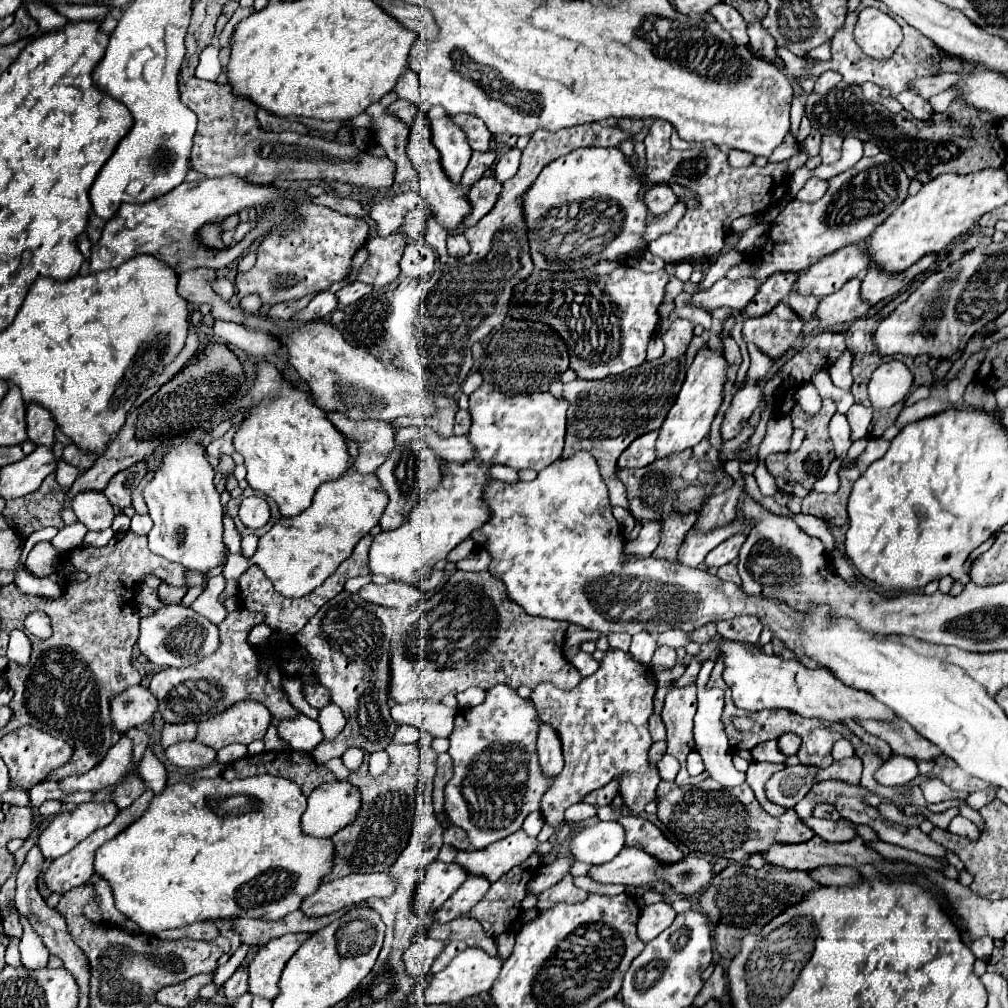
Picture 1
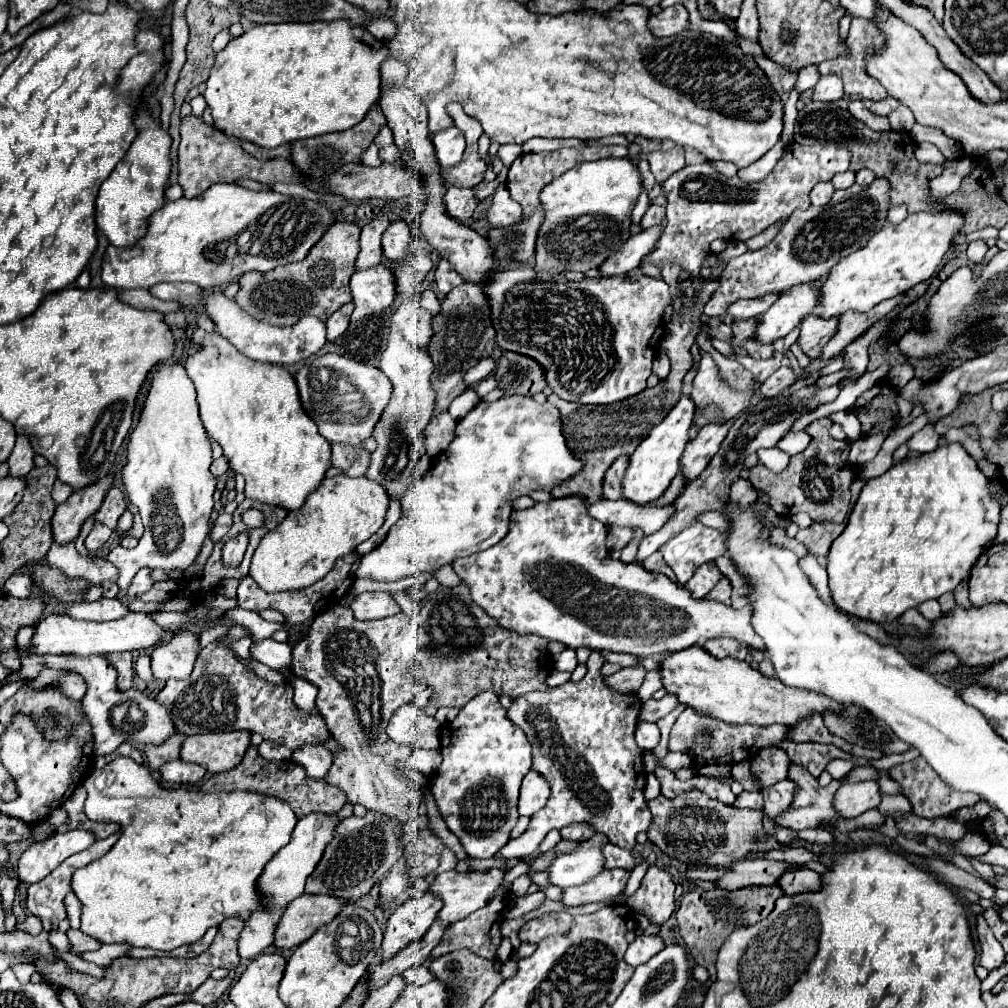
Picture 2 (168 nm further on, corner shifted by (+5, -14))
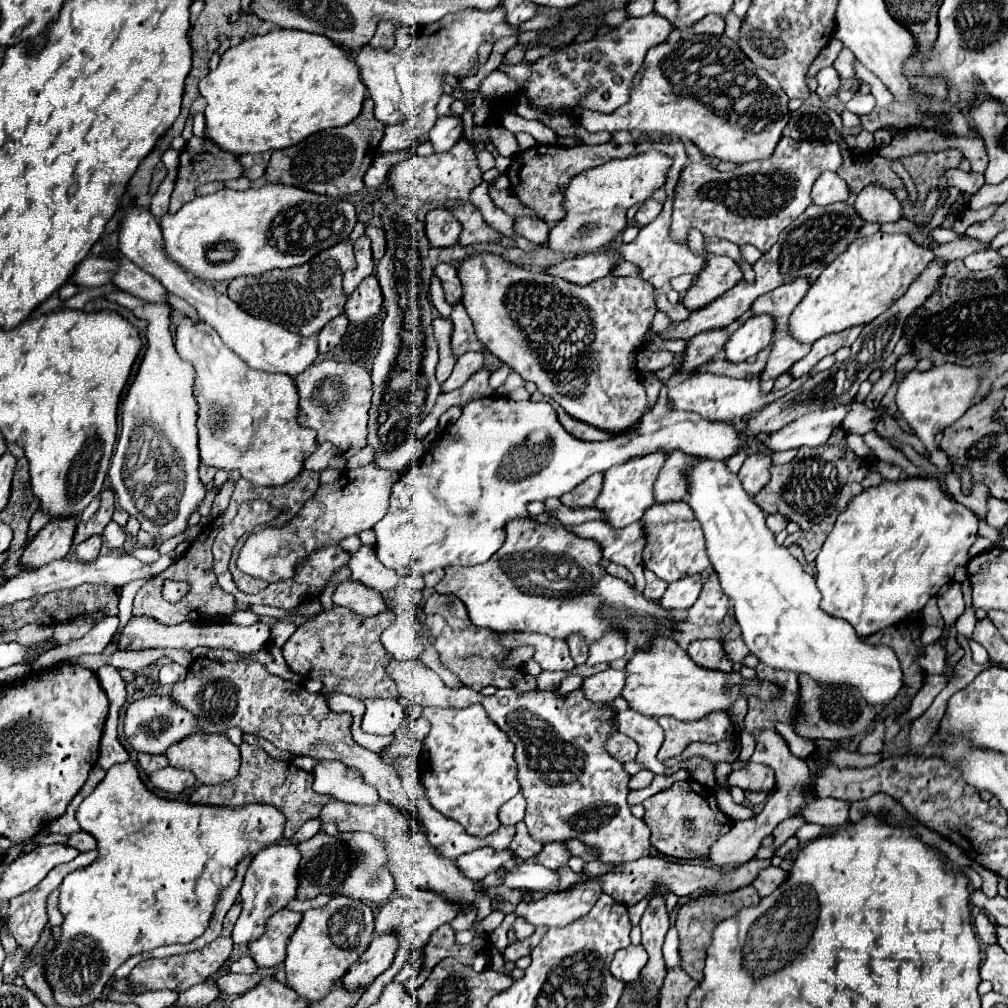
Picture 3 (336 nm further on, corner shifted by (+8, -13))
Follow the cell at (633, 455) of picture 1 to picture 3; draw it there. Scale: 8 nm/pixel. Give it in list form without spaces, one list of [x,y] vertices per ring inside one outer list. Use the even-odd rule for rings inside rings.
[[[595,473],[589,479],[585,479],[579,487],[575,487],[575,491],[569,491],[567,495],[561,495],[559,501],[561,501],[561,505],[565,505],[569,509],[591,507],[595,503],[595,497],[599,495],[601,483],[603,483],[603,475]]]

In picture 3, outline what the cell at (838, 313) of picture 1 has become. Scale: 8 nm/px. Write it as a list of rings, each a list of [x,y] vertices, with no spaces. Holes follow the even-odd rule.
[[[789,335],[771,343],[771,353],[767,357],[767,367],[759,373],[759,385],[763,393],[769,393],[775,379],[783,375],[795,361],[803,359],[811,351],[811,345],[803,345]]]

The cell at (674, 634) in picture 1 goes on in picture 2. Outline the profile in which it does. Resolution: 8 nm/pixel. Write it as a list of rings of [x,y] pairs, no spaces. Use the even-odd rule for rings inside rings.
[[[638,664],[638,666],[622,668],[620,672],[608,676],[606,684],[618,692],[636,692],[640,688],[644,676],[646,676],[646,668],[642,664]]]

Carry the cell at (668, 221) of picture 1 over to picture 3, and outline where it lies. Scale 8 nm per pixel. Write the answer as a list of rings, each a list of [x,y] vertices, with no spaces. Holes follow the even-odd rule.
[[[615,251],[595,253],[595,255],[589,253],[583,257],[573,257],[573,259],[555,263],[555,265],[547,267],[545,273],[555,279],[563,279],[563,281],[569,281],[575,285],[589,285],[589,283],[609,275],[613,265],[617,265],[617,263],[619,263],[619,255]]]

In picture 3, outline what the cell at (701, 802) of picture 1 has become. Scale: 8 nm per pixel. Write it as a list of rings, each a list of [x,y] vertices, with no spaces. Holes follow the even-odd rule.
[[[677,781],[669,789],[649,797],[643,803],[643,821],[651,829],[651,845],[661,855],[673,859],[705,859],[711,843],[729,831],[729,817],[719,811],[715,797],[709,793],[711,791],[705,793],[705,789],[695,781]]]

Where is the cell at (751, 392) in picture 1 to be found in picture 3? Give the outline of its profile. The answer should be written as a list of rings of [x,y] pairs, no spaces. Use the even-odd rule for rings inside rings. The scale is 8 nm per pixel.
[[[673,451],[667,461],[663,463],[663,469],[659,471],[655,479],[655,503],[669,503],[669,501],[681,501],[687,493],[687,483],[683,479],[683,471],[695,461],[697,457],[685,455],[683,451]]]

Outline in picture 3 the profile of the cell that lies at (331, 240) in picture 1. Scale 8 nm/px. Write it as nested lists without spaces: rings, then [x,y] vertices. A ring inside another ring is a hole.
[[[347,239],[327,251],[321,251],[305,265],[291,269],[271,269],[253,277],[237,277],[229,283],[227,295],[249,315],[279,323],[287,331],[299,333],[303,337],[311,337],[317,335],[331,319],[343,313],[345,293],[341,289],[341,281],[349,269],[355,269],[355,255],[353,243]]]

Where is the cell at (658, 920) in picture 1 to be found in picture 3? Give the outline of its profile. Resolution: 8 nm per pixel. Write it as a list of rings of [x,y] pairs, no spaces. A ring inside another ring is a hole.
[[[629,945],[627,949],[621,949],[615,953],[611,961],[611,975],[615,979],[623,979],[623,983],[633,983],[639,979],[641,969],[647,963],[647,953],[641,945]]]

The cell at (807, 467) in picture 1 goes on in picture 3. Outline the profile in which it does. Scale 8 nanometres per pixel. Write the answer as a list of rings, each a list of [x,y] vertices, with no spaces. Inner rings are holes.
[[[837,427],[829,441],[819,447],[801,447],[791,463],[775,465],[771,469],[769,483],[753,497],[755,503],[769,515],[781,513],[787,521],[797,523],[801,529],[807,529],[809,523],[819,523],[825,515],[831,515],[835,507],[831,507],[831,493],[841,491],[841,487],[849,481],[859,483],[867,473],[867,461],[859,459],[845,441],[847,433]]]

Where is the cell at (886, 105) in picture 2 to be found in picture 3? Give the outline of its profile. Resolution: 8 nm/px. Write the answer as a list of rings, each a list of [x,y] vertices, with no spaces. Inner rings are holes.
[[[857,91],[855,93],[855,97],[845,105],[851,113],[855,113],[855,115],[865,115],[865,113],[869,113],[873,107],[875,107],[875,97],[869,93],[869,95],[863,95],[861,91]]]

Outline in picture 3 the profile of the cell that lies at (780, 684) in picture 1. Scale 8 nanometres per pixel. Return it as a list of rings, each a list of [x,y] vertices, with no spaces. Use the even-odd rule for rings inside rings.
[[[655,639],[651,651],[635,651],[625,665],[625,685],[621,697],[629,709],[635,709],[647,717],[675,717],[679,721],[697,721],[713,711],[729,711],[733,701],[743,695],[757,695],[759,699],[771,699],[779,695],[779,687],[761,683],[759,679],[743,679],[741,673],[721,673],[699,667],[675,641]],[[723,683],[729,683],[729,691],[723,691]]]

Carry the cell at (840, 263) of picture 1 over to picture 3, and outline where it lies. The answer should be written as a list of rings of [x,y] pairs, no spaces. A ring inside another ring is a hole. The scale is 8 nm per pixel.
[[[753,315],[725,343],[725,359],[731,363],[747,361],[771,343],[775,321],[769,315]]]

